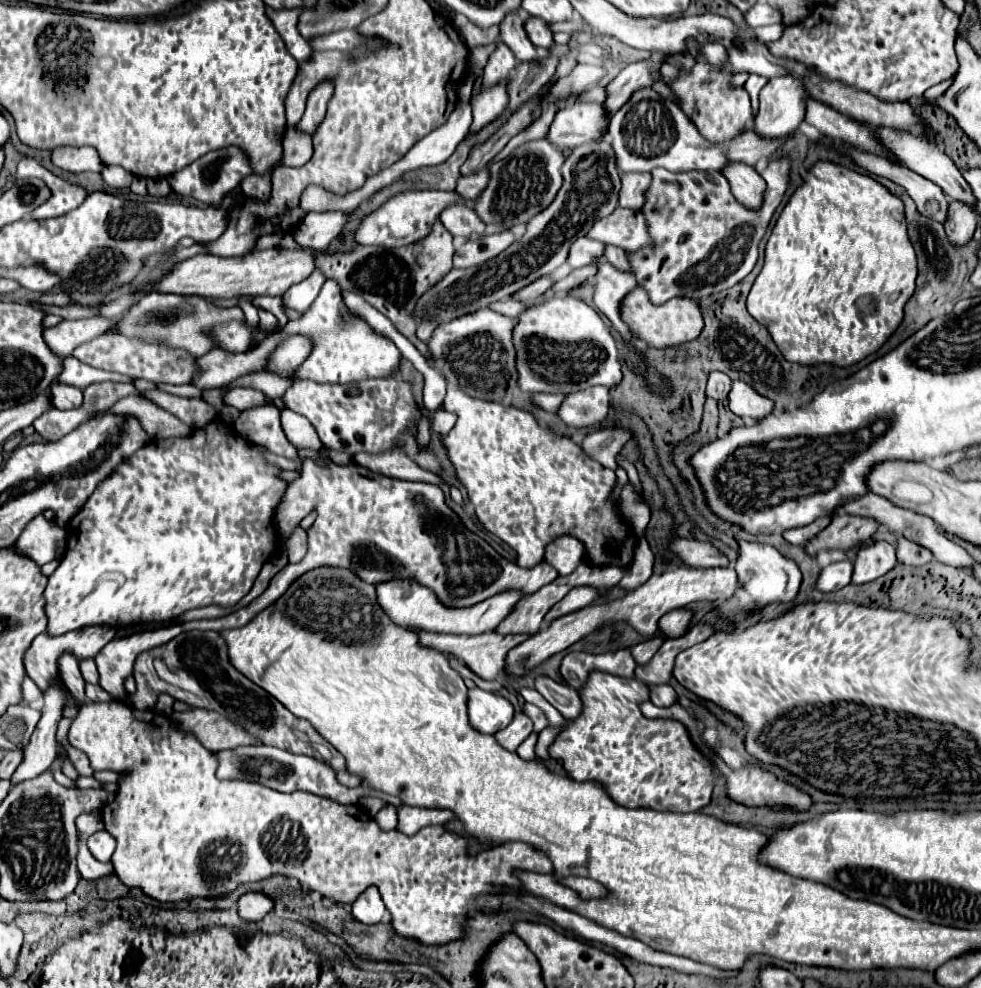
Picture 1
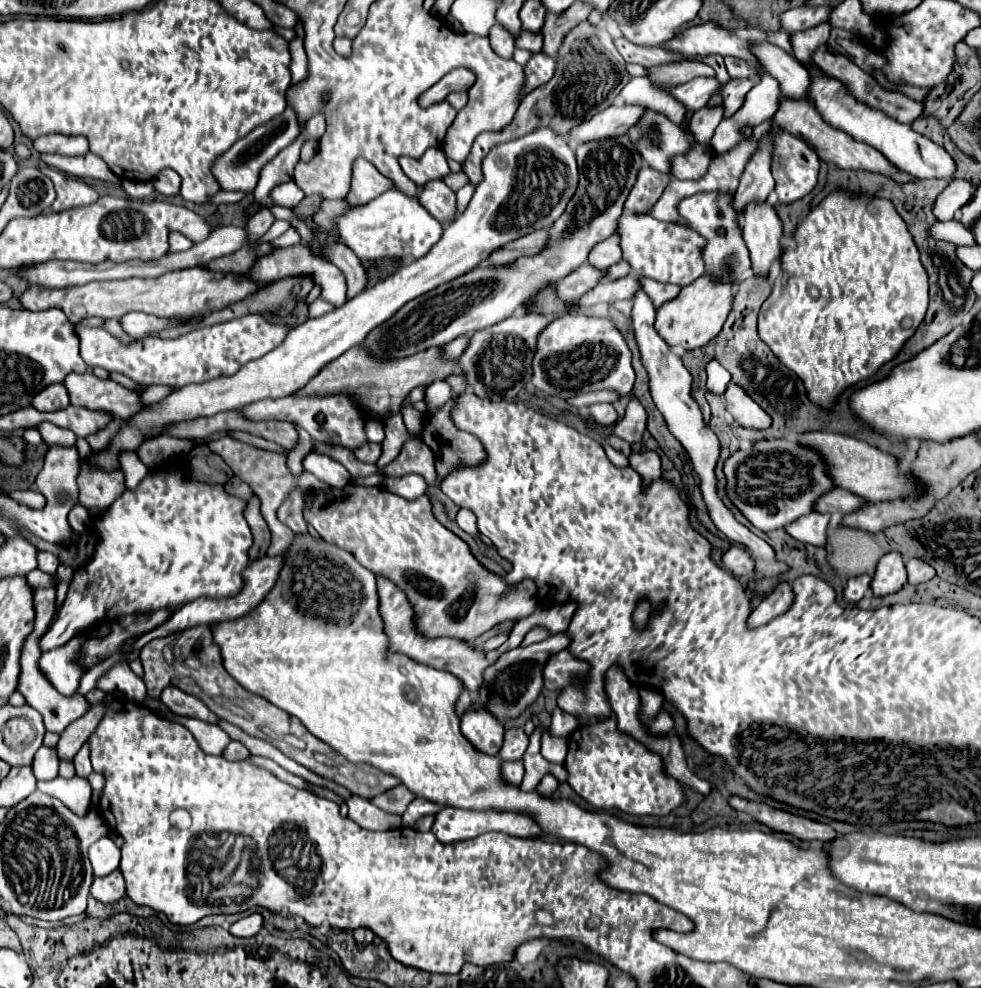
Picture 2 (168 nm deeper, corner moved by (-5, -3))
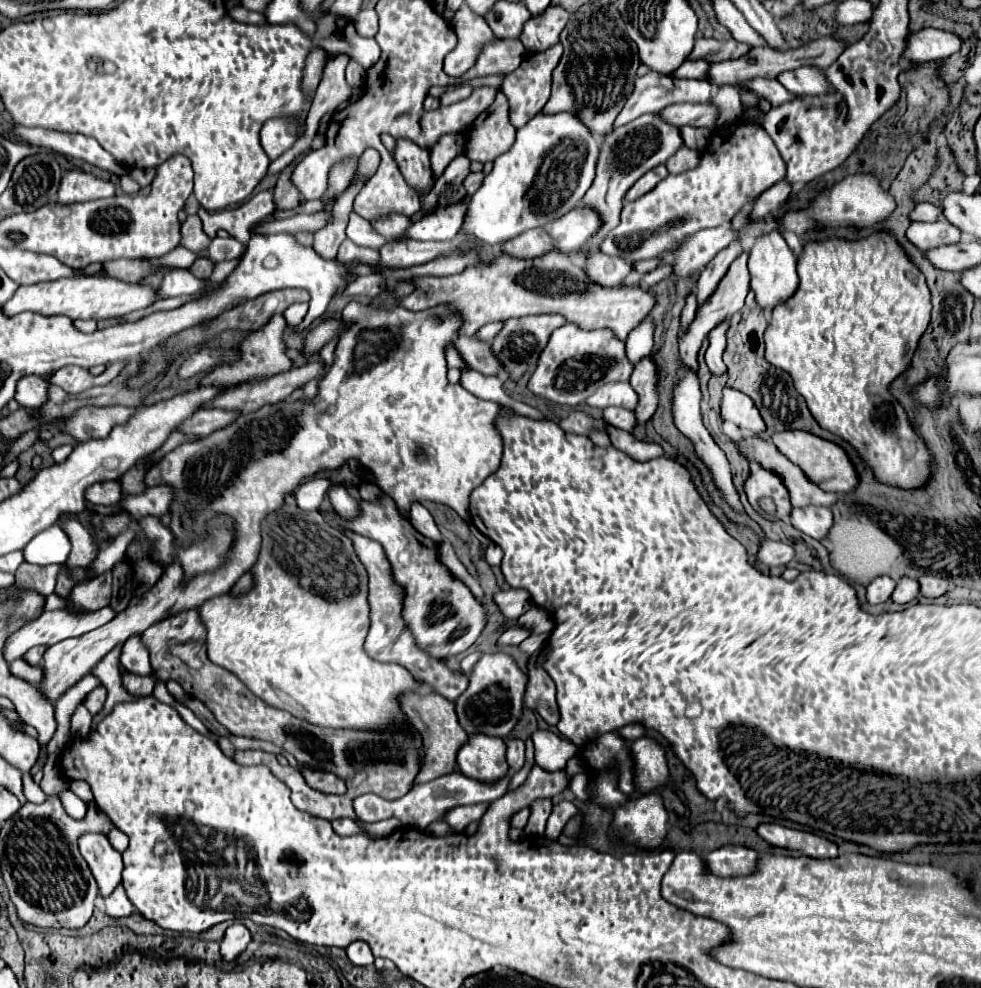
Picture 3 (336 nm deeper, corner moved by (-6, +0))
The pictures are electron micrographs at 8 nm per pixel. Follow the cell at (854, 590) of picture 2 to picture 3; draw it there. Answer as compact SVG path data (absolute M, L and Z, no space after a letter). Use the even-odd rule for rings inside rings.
M880 576L876 580L872 580L866 588L866 598L870 604L880 604L880 602L888 602L892 592L896 588L896 582L888 576Z

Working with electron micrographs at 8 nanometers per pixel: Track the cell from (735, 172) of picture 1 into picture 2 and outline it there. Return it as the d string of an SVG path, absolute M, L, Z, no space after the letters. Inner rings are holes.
M769 201L749 203L741 213L745 243L751 253L753 273L767 275L771 263L781 255L781 221Z

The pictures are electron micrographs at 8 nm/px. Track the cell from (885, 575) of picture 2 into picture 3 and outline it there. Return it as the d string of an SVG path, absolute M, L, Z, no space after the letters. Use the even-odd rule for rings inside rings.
M900 580L896 590L892 592L892 600L898 604L908 604L918 596L918 582L916 580Z

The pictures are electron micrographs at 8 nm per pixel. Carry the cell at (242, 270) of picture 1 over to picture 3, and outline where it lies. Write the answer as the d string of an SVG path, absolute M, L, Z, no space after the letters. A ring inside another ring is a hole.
M60 278L54 282L40 282L32 286L20 286L16 294L2 304L4 316L16 316L24 310L44 316L68 316L72 320L102 320L124 316L134 310L154 304L156 290L140 284L122 284L112 278Z

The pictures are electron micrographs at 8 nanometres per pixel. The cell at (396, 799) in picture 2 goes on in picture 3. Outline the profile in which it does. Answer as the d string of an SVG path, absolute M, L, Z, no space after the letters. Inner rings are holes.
M418 688L416 692L406 692L402 696L398 696L400 702L400 710L406 714L408 722L420 732L422 742L424 742L424 764L416 776L416 784L422 782L430 782L438 776L446 776L450 772L456 770L456 754L458 750L466 744L468 736L462 730L462 726L458 724L456 712L454 712L454 702L436 696L434 692L426 690L426 688Z

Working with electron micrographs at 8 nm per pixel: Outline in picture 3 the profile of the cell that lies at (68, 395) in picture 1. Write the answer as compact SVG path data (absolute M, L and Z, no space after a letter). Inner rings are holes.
M24 376L16 384L14 400L18 400L18 404L26 408L38 408L46 402L46 386L48 382L38 376Z

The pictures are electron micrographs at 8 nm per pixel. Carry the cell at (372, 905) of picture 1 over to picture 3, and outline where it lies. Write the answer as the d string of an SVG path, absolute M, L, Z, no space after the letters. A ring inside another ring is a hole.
M362 942L350 944L350 948L346 948L346 956L348 956L348 960L350 960L354 966L364 966L364 968L368 968L368 966L374 964L374 956L372 956L370 948L368 948L366 944L362 944Z

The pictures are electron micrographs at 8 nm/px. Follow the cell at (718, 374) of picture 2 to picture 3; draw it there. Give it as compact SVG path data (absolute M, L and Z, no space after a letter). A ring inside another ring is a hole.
M720 322L710 334L710 346L706 350L706 364L710 368L712 374L722 374L726 372L726 366L722 362L722 354L724 354L724 348L726 348L726 332L728 332L728 322Z

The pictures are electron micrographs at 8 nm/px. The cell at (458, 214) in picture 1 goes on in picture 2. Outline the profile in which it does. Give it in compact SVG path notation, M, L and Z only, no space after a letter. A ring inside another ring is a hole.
M429 181L427 185L423 185L421 191L421 201L425 201L425 209L429 209L429 213L443 223L443 227L447 227L449 223L453 223L453 219L457 217L457 203L455 203L455 193L443 183L443 181Z

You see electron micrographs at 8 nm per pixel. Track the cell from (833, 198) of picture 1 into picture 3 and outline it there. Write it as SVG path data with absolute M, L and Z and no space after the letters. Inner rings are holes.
M886 232L860 242L838 238L808 242L798 262L798 276L798 292L772 312L772 324L764 336L766 360L790 374L814 420L854 446L878 482L902 490L924 488L934 472L934 456L914 432L900 402L890 396L888 386L910 368L918 342L930 324L932 304L926 278L918 274L918 268L914 268L894 236L886 236Z

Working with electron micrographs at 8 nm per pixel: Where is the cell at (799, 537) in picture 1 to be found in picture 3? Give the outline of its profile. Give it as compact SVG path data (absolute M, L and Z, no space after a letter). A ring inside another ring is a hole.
M826 506L792 508L792 526L814 540L822 540L832 526L832 512Z

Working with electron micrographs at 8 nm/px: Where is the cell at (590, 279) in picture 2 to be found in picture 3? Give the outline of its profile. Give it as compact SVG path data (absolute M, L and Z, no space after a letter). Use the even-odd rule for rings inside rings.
M594 252L586 264L586 272L594 276L594 280L602 280L602 284L622 284L626 276L634 270L632 262L626 262L620 256L608 256L604 252Z

